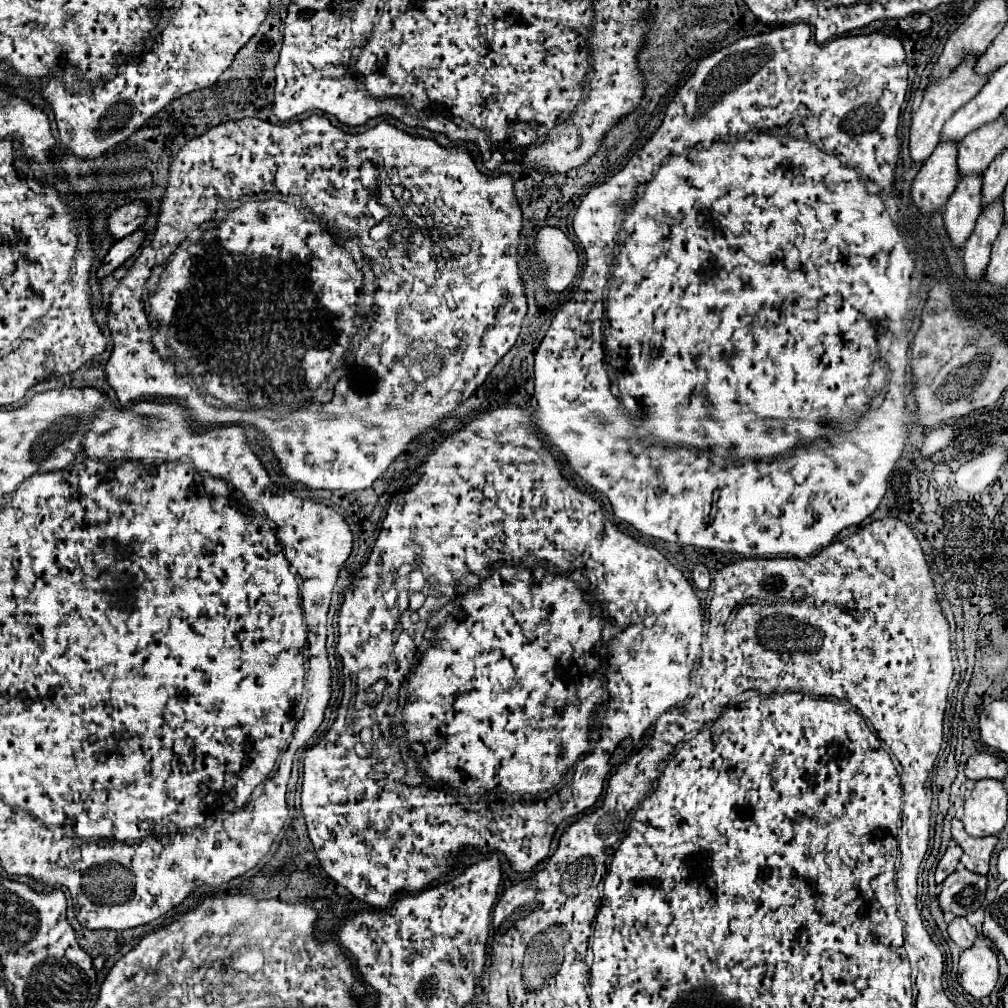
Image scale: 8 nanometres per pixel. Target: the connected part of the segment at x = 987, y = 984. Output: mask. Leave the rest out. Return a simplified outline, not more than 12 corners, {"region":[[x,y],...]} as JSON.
{"region":[[974,945],[960,955],[960,985],[974,999],[992,993],[998,957]]}

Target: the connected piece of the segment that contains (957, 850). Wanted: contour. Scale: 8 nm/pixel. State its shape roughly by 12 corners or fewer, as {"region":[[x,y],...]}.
{"region":[[950,845],[936,867],[936,883],[956,871],[962,847]]}

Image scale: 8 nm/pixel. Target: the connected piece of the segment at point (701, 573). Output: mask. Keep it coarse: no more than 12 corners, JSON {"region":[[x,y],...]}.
{"region":[[696,565],[692,581],[698,589],[710,587],[710,571],[706,565]]}

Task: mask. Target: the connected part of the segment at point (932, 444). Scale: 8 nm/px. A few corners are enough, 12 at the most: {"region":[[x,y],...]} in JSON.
{"region":[[952,425],[930,429],[922,455],[934,455],[954,439]]}

